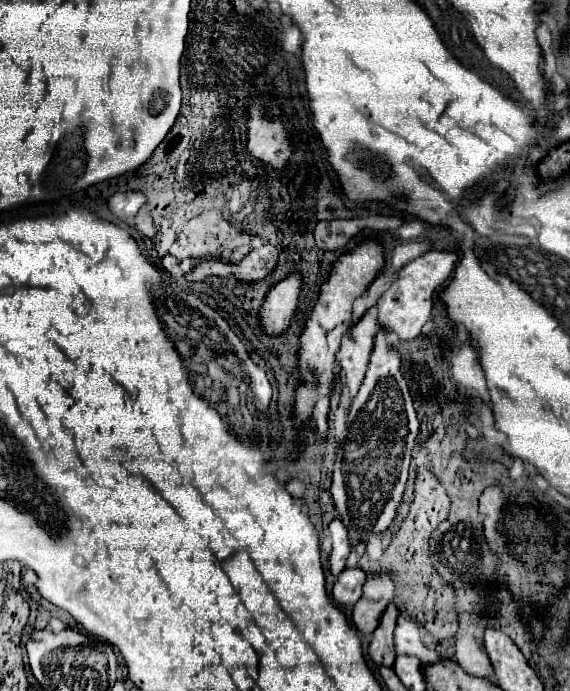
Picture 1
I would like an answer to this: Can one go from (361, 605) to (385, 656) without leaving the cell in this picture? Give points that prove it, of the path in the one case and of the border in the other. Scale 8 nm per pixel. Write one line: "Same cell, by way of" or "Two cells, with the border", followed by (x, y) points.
Two cells, with the border (372, 635), (376, 631), (376, 628), (381, 624), (382, 616), (384, 615), (384, 612), (386, 611), (386, 608), (388, 607), (389, 603)

